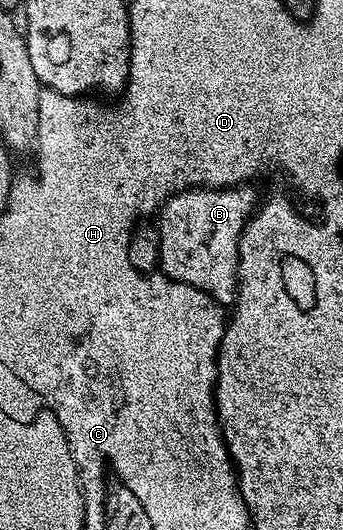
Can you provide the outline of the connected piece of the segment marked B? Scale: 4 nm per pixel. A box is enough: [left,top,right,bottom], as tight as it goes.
[156,185,249,294]

